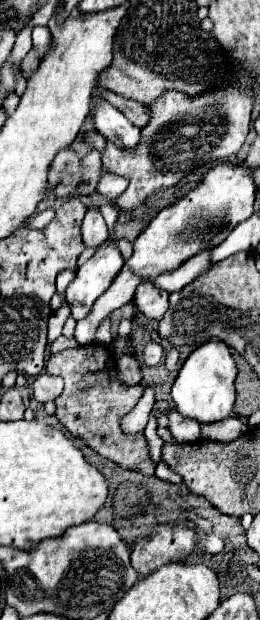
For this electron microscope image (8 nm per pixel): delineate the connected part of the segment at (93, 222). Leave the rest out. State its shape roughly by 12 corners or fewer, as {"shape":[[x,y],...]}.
{"shape":[[88,210],[82,238],[88,248],[98,248],[108,238],[100,210]]}

